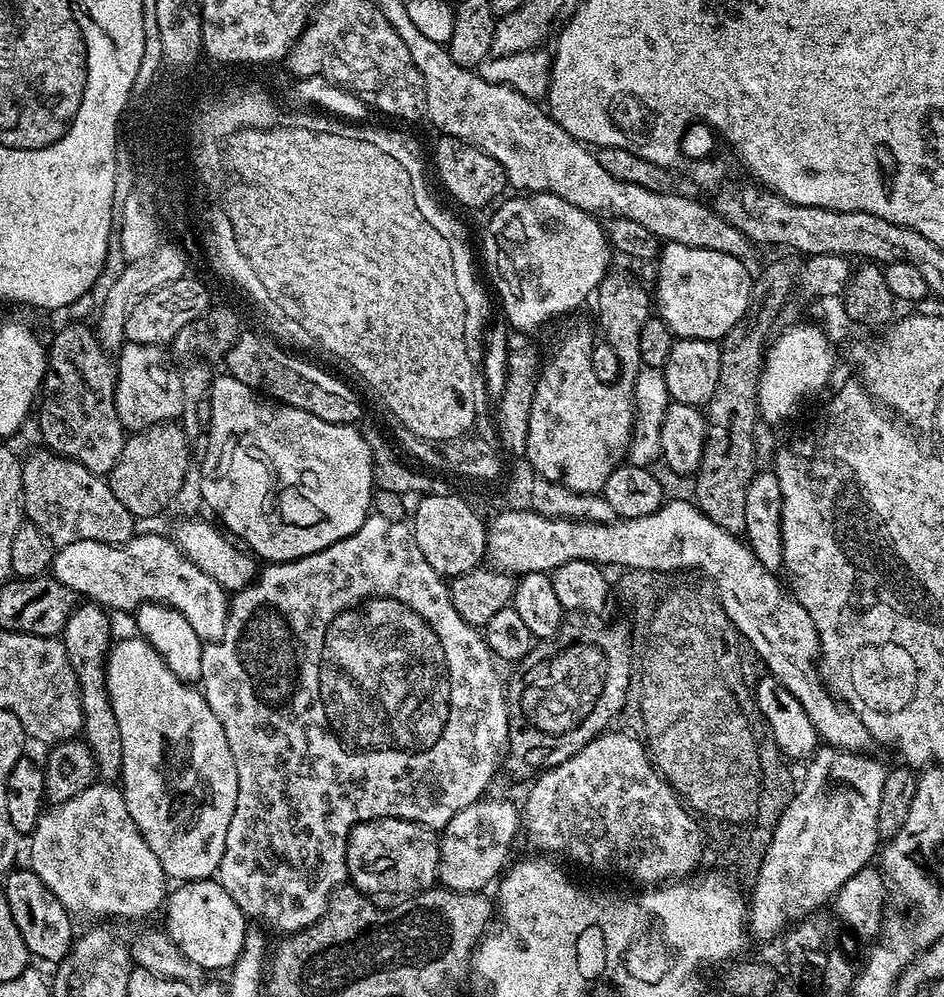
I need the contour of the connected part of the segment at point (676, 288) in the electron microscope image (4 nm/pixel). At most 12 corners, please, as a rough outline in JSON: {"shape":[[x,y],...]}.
{"shape":[[665,243],[654,304],[680,338],[719,341],[754,279],[729,252]]}

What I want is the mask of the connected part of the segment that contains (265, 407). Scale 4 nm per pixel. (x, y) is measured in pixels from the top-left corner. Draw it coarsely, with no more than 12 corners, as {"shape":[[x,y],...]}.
{"shape":[[213,379],[200,492],[261,561],[370,515],[359,427]]}

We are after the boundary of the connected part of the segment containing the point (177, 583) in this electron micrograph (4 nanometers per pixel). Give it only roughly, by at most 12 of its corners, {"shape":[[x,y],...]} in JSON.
{"shape":[[169,537],[89,540],[53,555],[77,597],[170,606],[220,639],[229,593]]}

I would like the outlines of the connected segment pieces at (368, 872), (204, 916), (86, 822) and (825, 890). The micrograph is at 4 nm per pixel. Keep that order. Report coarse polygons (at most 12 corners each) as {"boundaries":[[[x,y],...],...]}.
{"boundaries":[[[413,820],[355,824],[348,880],[365,894],[437,883],[437,833]],[[219,879],[166,900],[170,939],[201,970],[231,969],[246,917]],[[124,794],[40,816],[32,872],[69,913],[148,916],[166,877]],[[820,746],[754,873],[772,940],[882,844],[886,767]]]}

